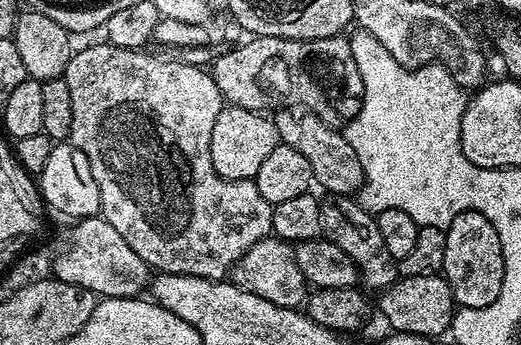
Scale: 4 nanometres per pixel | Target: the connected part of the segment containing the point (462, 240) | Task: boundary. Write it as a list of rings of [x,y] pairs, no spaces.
[[[461,212],[445,229],[445,237],[447,250],[443,254],[441,272],[451,286],[454,305],[462,308],[491,306],[491,302],[499,298],[499,290],[503,290],[505,273],[503,246],[499,234],[495,234],[495,226],[483,214]]]

